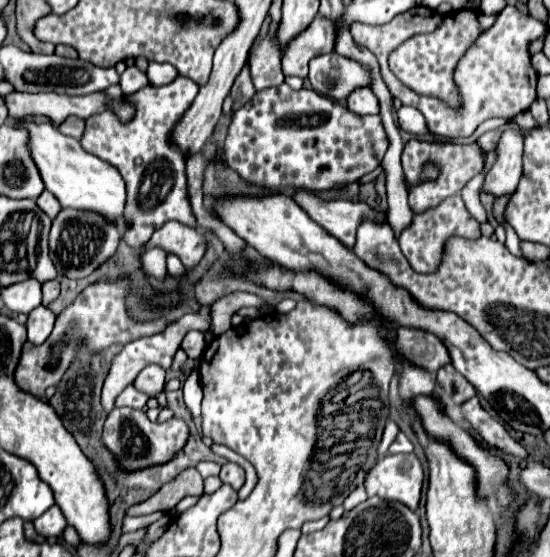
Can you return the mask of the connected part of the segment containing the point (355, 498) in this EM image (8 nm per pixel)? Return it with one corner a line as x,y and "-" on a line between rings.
364,485
358,486
346,497
343,502
345,511
350,511
368,498

